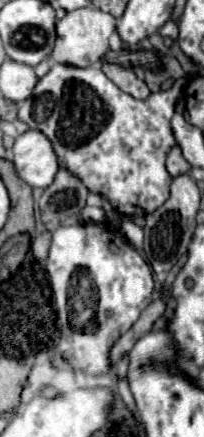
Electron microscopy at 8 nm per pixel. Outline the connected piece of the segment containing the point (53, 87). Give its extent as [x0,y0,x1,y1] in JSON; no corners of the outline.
[19,64,183,216]

